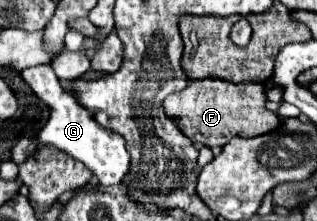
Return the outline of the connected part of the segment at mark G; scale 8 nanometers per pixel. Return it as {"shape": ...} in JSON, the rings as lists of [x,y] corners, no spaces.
{"shape":[[[50,64],[28,68],[28,70],[22,72],[22,78],[52,108],[50,120],[38,136],[38,146],[40,148],[42,146],[54,146],[54,148],[66,152],[68,156],[84,162],[84,166],[96,176],[98,184],[102,184],[102,186],[118,184],[122,180],[122,176],[126,174],[126,168],[128,168],[128,162],[130,162],[124,140],[118,134],[114,134],[114,132],[102,128],[100,124],[96,124],[90,118],[90,114],[74,100],[74,96],[70,96],[62,90],[62,86],[58,82],[58,76],[50,68]]]}

